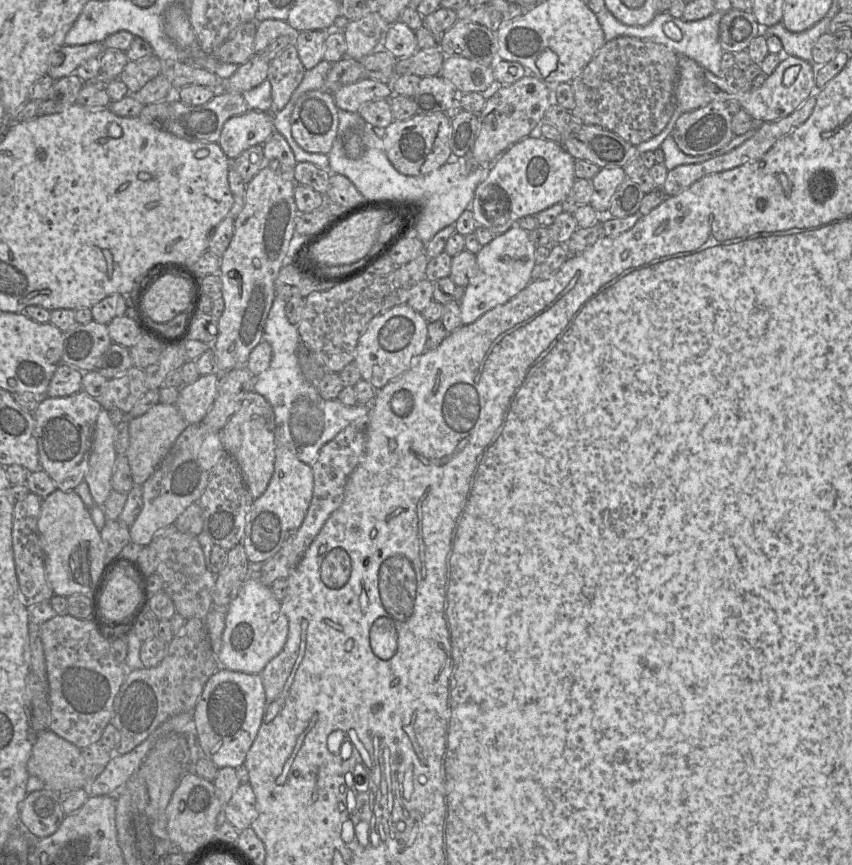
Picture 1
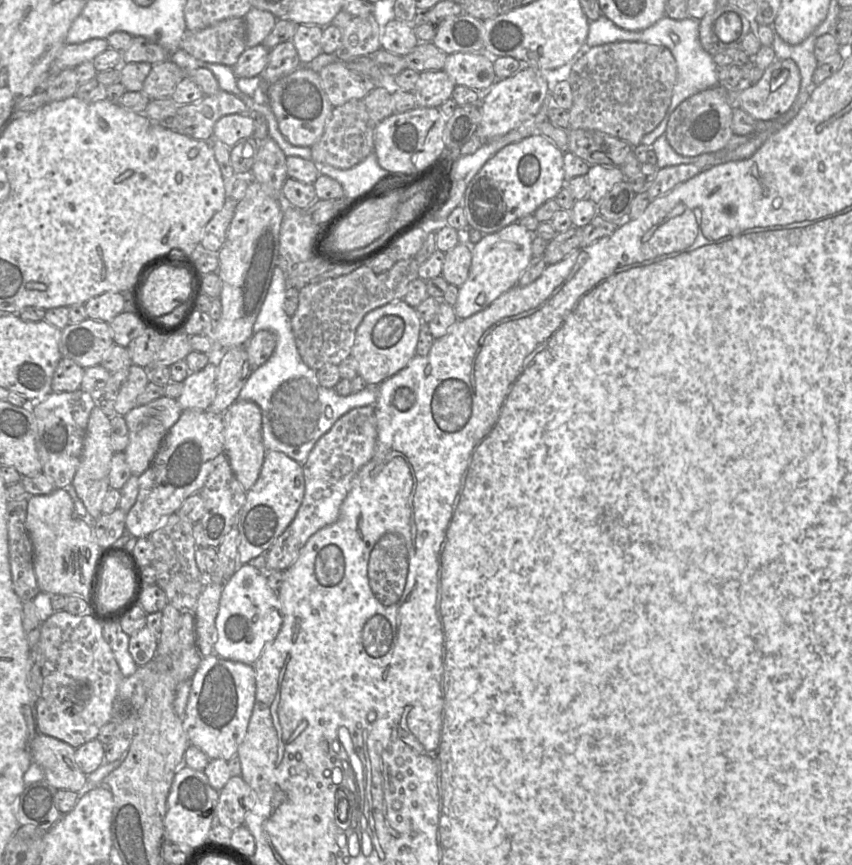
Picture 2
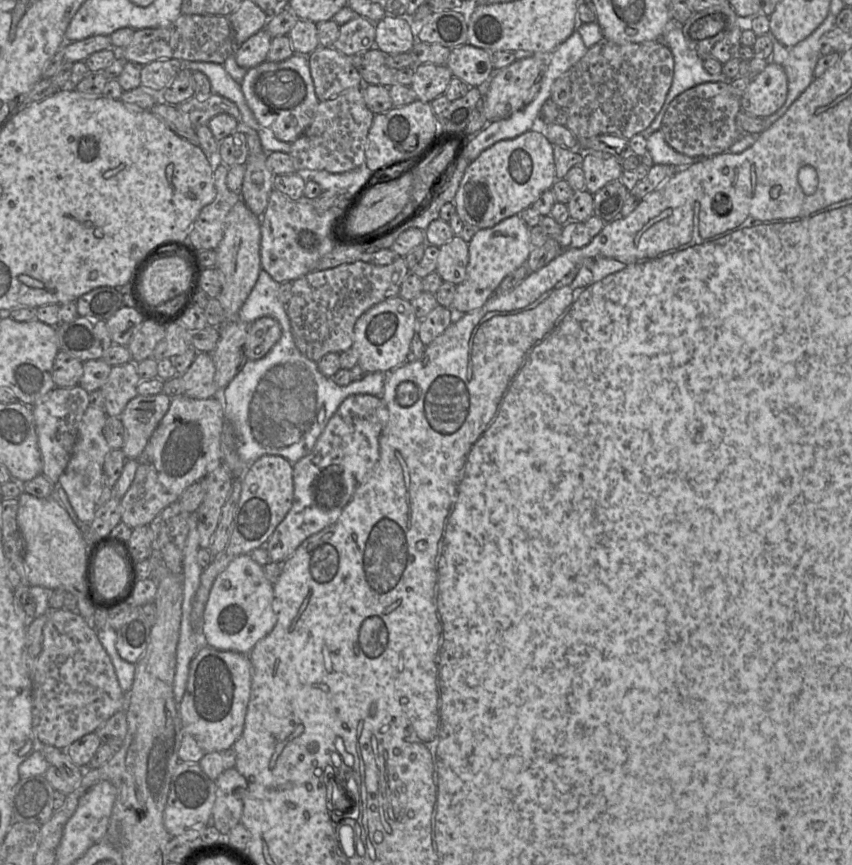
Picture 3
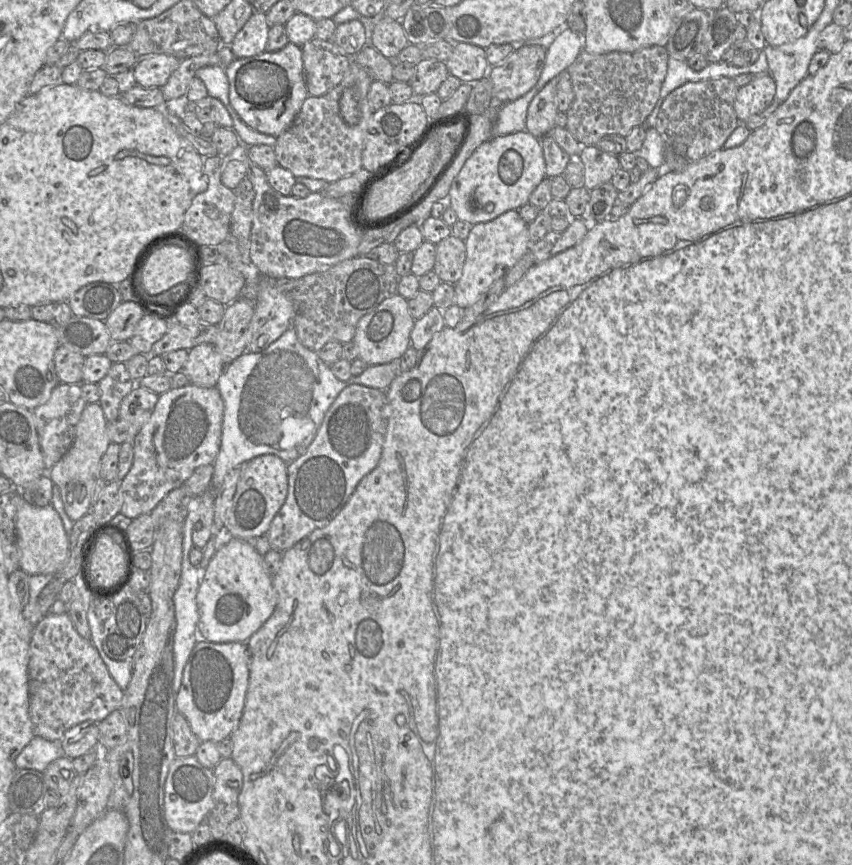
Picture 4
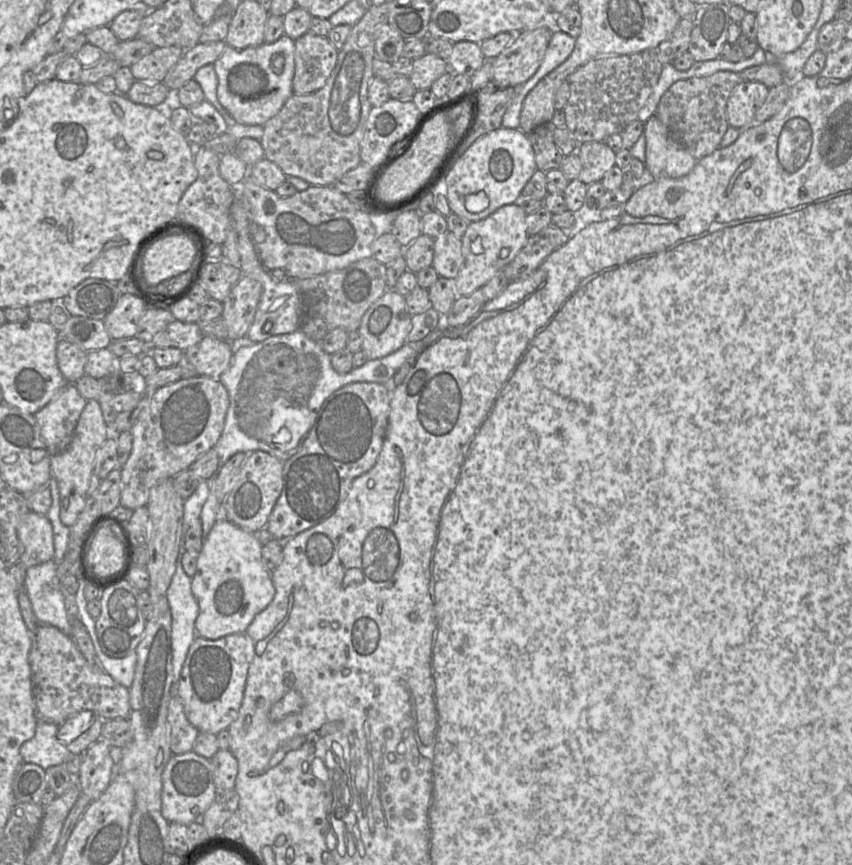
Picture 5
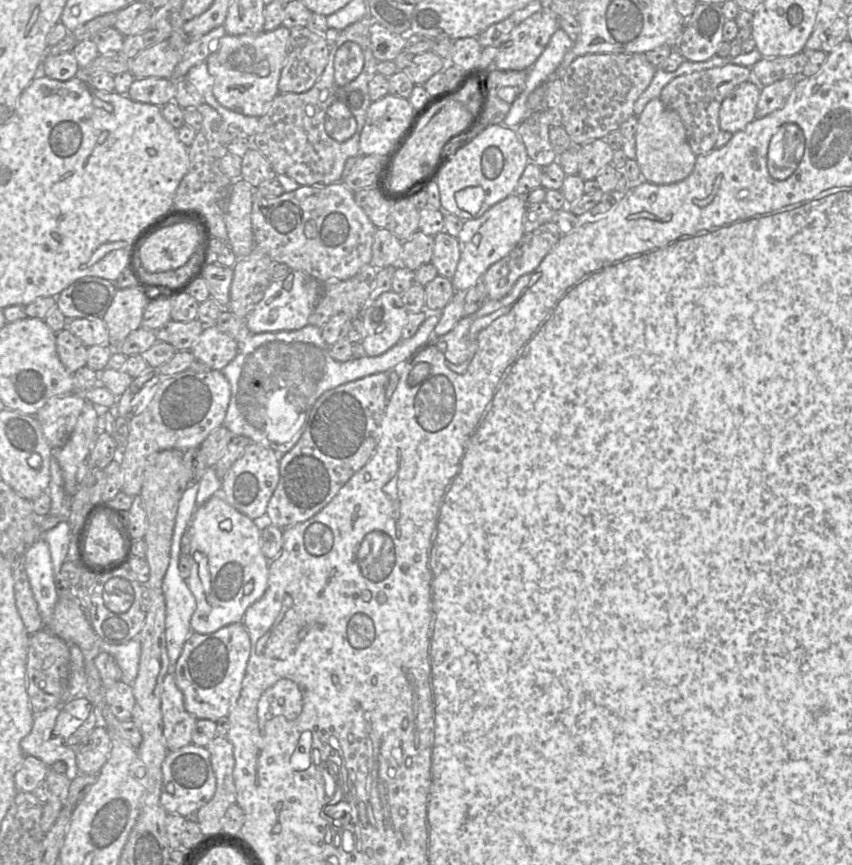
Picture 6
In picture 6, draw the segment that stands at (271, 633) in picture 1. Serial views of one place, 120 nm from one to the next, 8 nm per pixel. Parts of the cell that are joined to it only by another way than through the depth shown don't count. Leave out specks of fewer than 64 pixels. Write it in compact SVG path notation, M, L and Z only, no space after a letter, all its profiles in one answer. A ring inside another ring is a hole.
M213 495L198 507L190 523L193 558L187 585L196 600L192 629L214 633L224 626L242 622L249 606L258 601L269 585L270 560L261 549L261 530L254 520L231 506L222 495Z

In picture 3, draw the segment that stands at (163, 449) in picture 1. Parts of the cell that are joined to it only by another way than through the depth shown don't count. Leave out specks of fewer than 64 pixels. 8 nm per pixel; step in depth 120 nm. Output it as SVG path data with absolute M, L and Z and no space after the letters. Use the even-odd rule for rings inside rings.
M164 392L155 395L136 395L119 418L125 427L122 450L128 459L138 459L153 432L167 413L171 397Z

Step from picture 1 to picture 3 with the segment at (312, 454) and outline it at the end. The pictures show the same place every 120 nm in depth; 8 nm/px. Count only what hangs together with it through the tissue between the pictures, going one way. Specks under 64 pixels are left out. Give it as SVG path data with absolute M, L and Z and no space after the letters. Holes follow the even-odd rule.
M263 269L251 293L238 313L238 319L252 323L261 317L272 317L281 326L282 334L266 356L248 360L242 370L220 391L225 422L231 424L237 438L240 459L251 465L264 455L278 455L295 464L307 456L340 404L350 395L381 396L386 374L367 373L360 381L338 386L324 376L314 362L297 348L286 306L279 298L280 283Z

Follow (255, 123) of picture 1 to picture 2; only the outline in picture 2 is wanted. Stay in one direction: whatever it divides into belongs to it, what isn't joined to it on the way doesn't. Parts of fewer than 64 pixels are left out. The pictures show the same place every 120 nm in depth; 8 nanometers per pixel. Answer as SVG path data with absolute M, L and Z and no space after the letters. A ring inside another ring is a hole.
M230 114L222 116L214 125L213 137L228 147L233 147L244 138L252 137L254 119L250 116Z

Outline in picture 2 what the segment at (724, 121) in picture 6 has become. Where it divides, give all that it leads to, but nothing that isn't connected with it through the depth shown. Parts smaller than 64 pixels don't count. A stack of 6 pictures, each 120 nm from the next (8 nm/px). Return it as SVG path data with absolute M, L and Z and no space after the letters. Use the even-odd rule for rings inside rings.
M776 59L758 83L739 92L740 107L758 121L774 120L791 108L800 81L800 71L793 60Z

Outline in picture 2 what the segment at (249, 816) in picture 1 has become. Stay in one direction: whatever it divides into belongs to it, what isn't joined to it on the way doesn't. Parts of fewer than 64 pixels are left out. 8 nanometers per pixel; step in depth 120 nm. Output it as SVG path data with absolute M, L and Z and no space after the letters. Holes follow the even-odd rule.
M231 776L219 791L216 817L231 831L244 825L246 813L253 805L253 790L241 776Z

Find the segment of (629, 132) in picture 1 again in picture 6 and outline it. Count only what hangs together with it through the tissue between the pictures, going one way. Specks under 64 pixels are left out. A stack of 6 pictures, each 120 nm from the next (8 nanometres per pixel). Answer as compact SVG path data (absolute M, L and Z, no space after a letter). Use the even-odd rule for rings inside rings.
M586 54L577 57L566 69L562 81L562 99L558 109L562 114L562 127L572 145L581 146L590 140L604 139L610 132L619 130L632 114L634 104L651 83L657 68L642 54Z

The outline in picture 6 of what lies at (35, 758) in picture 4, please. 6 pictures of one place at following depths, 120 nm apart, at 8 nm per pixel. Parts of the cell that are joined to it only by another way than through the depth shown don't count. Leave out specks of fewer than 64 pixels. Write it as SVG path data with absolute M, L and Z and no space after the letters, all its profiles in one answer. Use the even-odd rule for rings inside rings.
M50 707L35 713L30 733L21 741L24 755L34 756L47 766L62 761L67 766L66 776L70 781L79 772L76 763L76 749L64 745L58 734L54 733L55 724L60 714L60 707Z

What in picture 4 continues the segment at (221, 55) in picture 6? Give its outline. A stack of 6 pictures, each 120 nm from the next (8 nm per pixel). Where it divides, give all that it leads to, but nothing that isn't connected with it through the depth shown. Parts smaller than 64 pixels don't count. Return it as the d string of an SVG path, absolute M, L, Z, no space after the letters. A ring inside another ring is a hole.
M289 42L281 50L236 58L225 67L229 100L241 120L250 128L278 137L293 122L308 96L301 47Z

